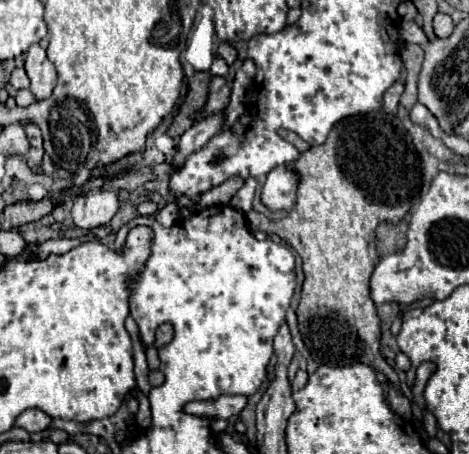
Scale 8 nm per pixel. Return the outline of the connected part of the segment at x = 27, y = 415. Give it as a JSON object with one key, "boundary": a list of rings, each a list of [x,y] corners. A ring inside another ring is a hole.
{"boundary":[[[26,410],[16,418],[16,426],[24,428],[28,432],[46,430],[50,426],[50,422],[52,422],[52,418],[42,410]]]}

